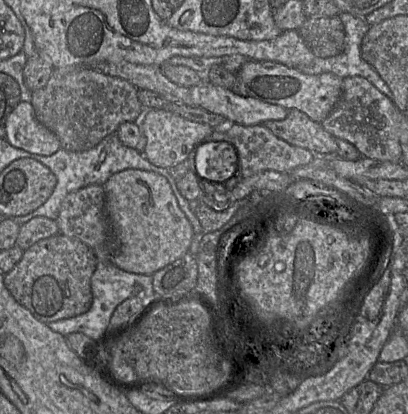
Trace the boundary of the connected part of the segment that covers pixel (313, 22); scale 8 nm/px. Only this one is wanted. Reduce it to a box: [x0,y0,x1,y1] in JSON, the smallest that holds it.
[298,16,346,57]

